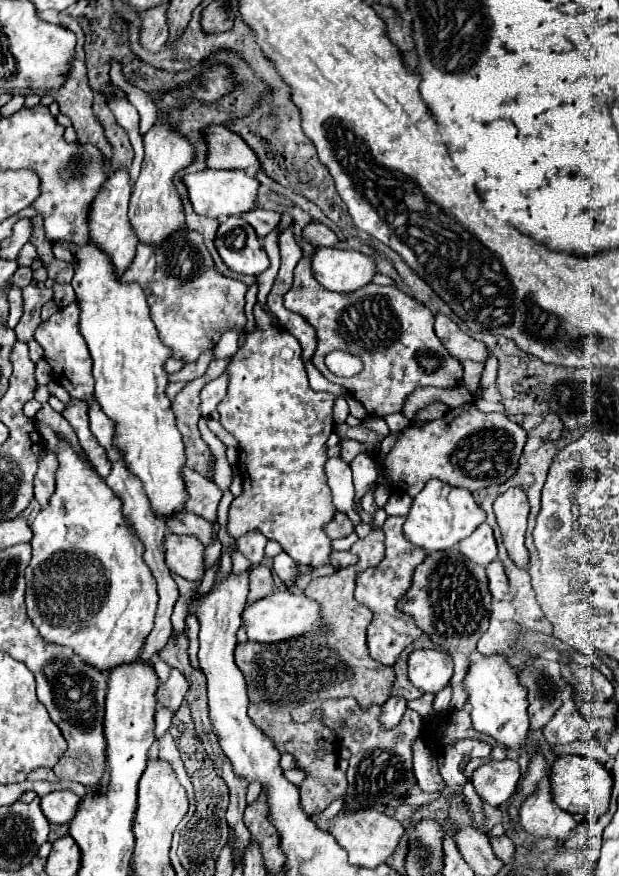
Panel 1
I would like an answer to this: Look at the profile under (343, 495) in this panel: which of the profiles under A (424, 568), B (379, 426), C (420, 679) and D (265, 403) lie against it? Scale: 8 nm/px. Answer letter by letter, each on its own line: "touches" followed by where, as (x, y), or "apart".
A: apart
B: apart
C: apart
D: touches (329, 485)

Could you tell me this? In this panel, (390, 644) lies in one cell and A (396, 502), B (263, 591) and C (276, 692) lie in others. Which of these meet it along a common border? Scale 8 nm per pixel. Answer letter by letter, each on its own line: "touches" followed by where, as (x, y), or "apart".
A: touches (396, 515)
B: apart
C: touches (367, 607)

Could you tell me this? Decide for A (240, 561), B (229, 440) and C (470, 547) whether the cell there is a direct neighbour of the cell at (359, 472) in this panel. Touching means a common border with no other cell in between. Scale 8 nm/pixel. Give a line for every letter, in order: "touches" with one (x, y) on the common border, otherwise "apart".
A: apart
B: apart
C: apart

